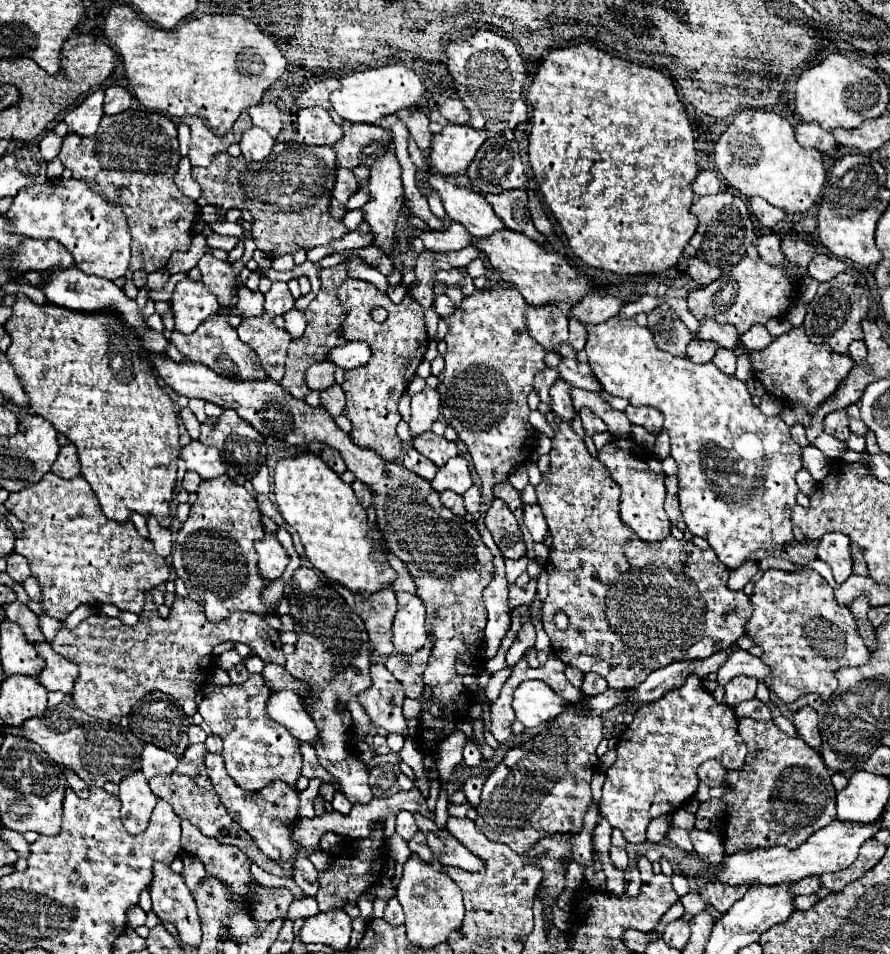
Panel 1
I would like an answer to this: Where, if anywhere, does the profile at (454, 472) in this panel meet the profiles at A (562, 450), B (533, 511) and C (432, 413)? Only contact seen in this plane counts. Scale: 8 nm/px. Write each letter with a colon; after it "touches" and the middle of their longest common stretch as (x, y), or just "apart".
A: apart
B: apart
C: apart

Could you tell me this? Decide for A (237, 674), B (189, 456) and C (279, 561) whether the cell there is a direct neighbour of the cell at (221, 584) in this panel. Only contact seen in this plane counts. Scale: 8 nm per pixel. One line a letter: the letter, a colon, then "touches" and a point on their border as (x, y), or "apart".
A: apart
B: touches (215, 477)
C: touches (258, 559)

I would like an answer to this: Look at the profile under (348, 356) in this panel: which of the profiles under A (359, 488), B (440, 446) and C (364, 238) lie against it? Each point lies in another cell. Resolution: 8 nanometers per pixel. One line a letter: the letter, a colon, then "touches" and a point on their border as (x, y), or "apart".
A: apart
B: apart
C: apart

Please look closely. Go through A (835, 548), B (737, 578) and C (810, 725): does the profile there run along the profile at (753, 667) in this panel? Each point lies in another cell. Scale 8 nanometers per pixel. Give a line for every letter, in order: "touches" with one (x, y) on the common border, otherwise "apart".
A: apart
B: apart
C: apart

